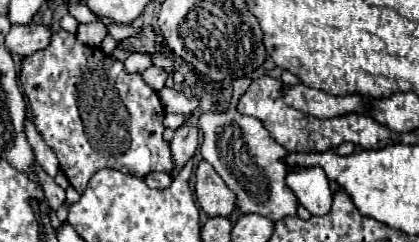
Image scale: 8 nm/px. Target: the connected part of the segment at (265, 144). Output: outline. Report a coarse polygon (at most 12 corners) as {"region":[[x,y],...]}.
{"region":[[236,110],[204,112],[200,152],[242,214],[296,216],[286,150]]}

